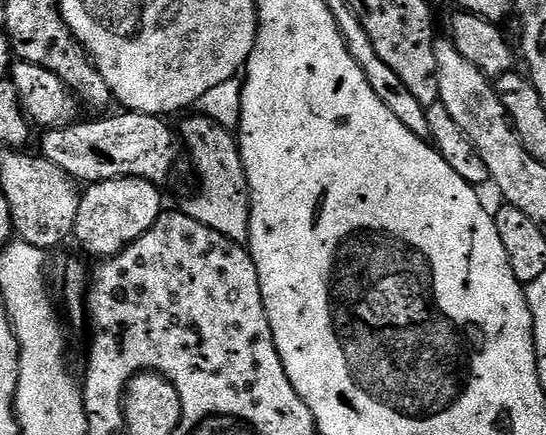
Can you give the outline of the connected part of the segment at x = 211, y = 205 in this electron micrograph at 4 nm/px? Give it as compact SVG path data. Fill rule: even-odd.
M198 113L188 114L187 117L177 127L177 131L186 158L188 155L195 166L195 175L199 178L199 196L182 204L181 210L183 214L193 217L193 221L201 221L201 225L211 231L221 233L234 243L246 244L251 216L251 190L245 177L236 136Z

